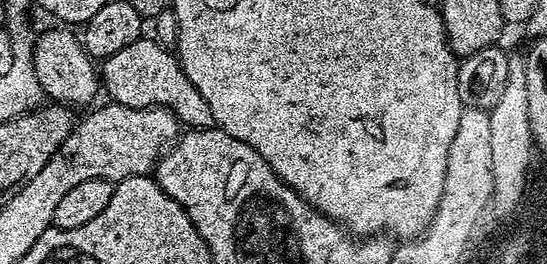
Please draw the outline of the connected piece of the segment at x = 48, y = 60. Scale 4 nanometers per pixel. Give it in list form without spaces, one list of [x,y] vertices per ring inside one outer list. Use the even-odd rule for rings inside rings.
[[[56,27],[60,29],[48,29],[44,34],[35,38],[33,47],[33,65],[37,72],[38,83],[43,89],[43,96],[49,102],[77,107],[76,105],[91,106],[92,100],[102,89],[102,81],[98,76],[98,69],[94,66],[93,58],[89,57],[84,49],[81,38],[76,37],[71,28]]]

